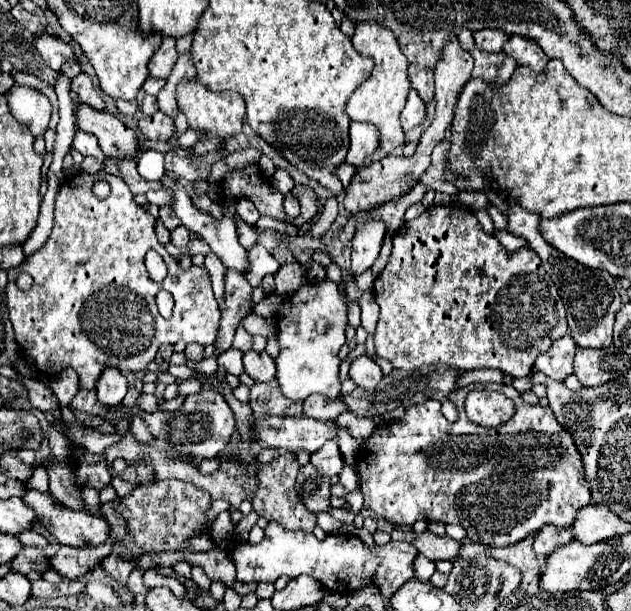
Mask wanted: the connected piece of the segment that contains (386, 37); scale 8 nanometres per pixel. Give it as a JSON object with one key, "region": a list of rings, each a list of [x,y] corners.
{"region":[[[361,21],[355,25],[355,35],[351,37],[357,51],[371,57],[375,61],[375,69],[371,77],[357,87],[357,91],[347,101],[347,113],[351,121],[367,121],[379,127],[381,131],[381,151],[389,153],[395,147],[405,143],[403,129],[399,125],[399,113],[405,107],[407,93],[411,89],[411,81],[407,77],[407,61],[399,49],[397,39],[393,37],[391,29],[383,27],[377,21]]]}

